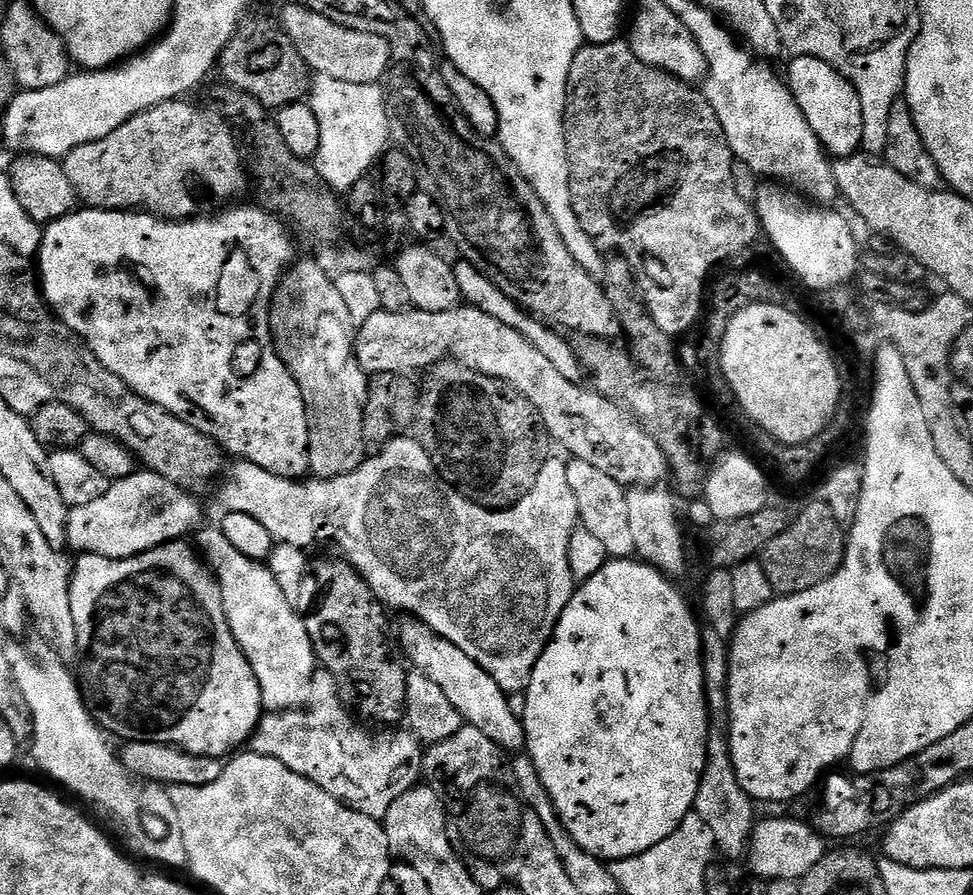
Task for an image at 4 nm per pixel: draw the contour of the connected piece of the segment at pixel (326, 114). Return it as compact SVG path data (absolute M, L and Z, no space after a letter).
M316 76L310 89L310 103L318 118L320 131L320 145L314 157L316 169L337 194L346 194L352 189L354 182L358 182L373 171L374 165L389 147L388 103L384 101L384 89L380 84L338 82L338 78Z

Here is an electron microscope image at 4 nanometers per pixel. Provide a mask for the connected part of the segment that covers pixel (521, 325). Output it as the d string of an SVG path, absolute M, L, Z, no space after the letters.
M464 264L461 268L457 267L455 273L461 301L467 307L482 310L482 314L490 314L490 318L498 318L498 322L502 322L504 326L510 326L510 330L518 330L518 334L522 334L522 338L526 338L526 342L530 342L530 346L534 346L534 350L539 350L554 365L554 370L558 370L558 374L562 374L562 378L579 385L585 383L584 367L580 365L573 341L567 335L561 334L555 327L549 326L543 319L537 318L531 311L525 309L523 303L516 301L515 304L490 277L483 276L478 269Z

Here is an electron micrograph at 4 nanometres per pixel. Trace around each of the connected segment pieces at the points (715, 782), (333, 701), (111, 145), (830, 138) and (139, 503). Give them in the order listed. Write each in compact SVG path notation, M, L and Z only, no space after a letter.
M707 627L701 633L704 692L707 694L709 721L706 766L699 782L694 810L714 834L717 849L730 858L741 859L747 853L758 816L754 814L755 803L737 780L729 750L729 651L729 643L717 635L712 627Z
M318 670L312 675L312 692L308 696L307 705L287 712L268 712L261 716L260 725L252 735L250 748L258 754L278 758L282 766L294 770L294 774L302 774L302 778L310 778L314 786L322 786L326 794L334 794L334 798L358 810L358 814L366 814L370 818L383 821L390 806L394 806L394 802L398 802L402 794L406 794L421 783L424 774L425 749L411 731L372 730L376 732L367 732L363 726L365 727L338 695L334 674Z
M183 99L167 100L131 116L118 130L96 144L83 144L63 157L66 178L89 208L145 212L162 220L185 221L197 215L188 180L201 180L214 195L232 202L250 188L244 152L229 125L207 116Z
M793 56L787 61L786 83L792 97L798 102L810 130L819 138L820 145L832 158L854 156L861 151L862 103L854 86L834 66L822 62L820 58Z
M137 470L124 480L109 483L106 494L102 498L94 498L94 502L86 502L86 506L71 509L68 514L67 547L73 548L73 553L101 556L125 560L136 556L139 552L149 552L163 544L180 542L185 539L187 532L195 533L201 527L204 512L195 500L191 491L180 488L174 482L162 478L147 470Z

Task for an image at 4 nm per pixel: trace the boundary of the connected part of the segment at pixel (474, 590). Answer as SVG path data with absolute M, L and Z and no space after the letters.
M404 436L401 440L393 438L387 441L381 447L384 449L377 456L369 455L364 463L358 466L358 470L354 470L350 474L335 476L332 480L319 478L308 478L303 482L287 480L262 470L262 466L254 466L249 460L237 459L233 463L236 465L232 469L230 469L231 467L227 469L229 478L226 484L220 488L220 504L228 512L246 514L250 518L262 522L262 526L266 526L266 530L270 530L276 544L289 544L303 550L311 550L310 548L314 547L319 540L336 539L337 546L344 551L342 553L343 559L351 564L354 571L370 586L370 590L380 599L381 604L389 609L401 608L404 614L421 620L426 626L430 626L430 630L434 630L442 638L454 642L454 646L458 646L458 650L462 650L462 654L466 654L471 660L478 662L478 666L482 666L482 670L486 670L486 674L490 674L490 678L494 678L494 682L498 682L498 686L502 686L504 692L509 694L523 693L532 680L532 671L538 658L542 658L570 598L578 587L578 581L570 570L570 538L578 531L580 510L578 498L574 494L574 490L570 488L568 464L565 461L556 460L556 458L548 459L542 466L542 474L538 474L538 482L534 482L534 486L520 501L510 508L484 508L475 499L465 495L455 483L452 483L453 485L447 484L440 477L439 470L441 471L441 469L434 457L423 448L419 439L409 436Z

